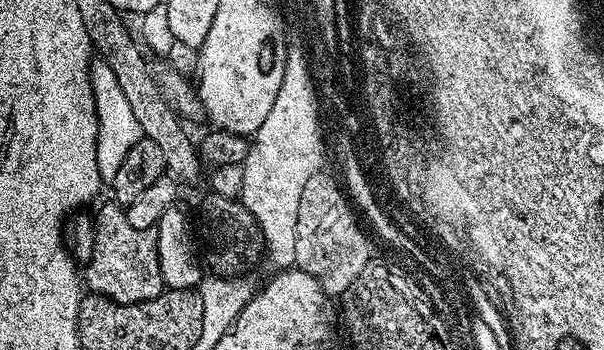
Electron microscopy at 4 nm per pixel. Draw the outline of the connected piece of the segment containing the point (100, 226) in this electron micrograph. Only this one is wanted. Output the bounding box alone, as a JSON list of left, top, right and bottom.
[83,200,165,303]

